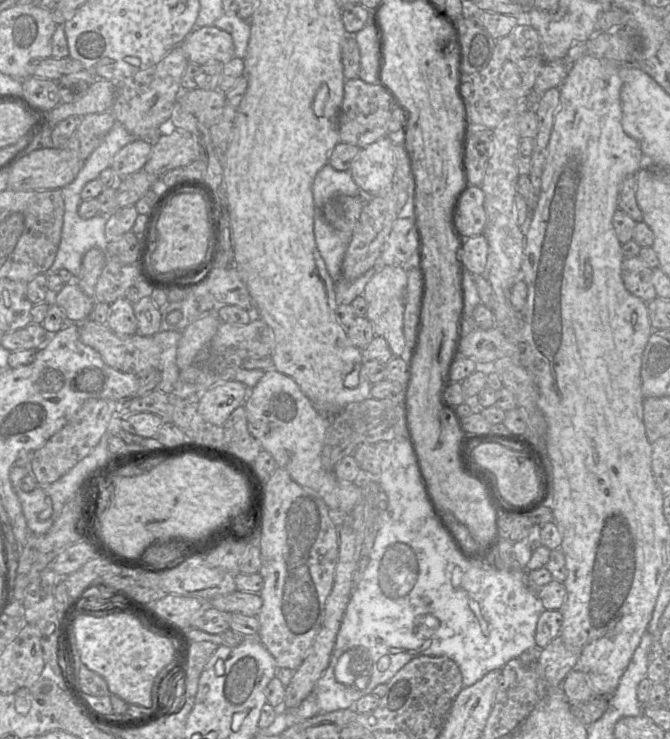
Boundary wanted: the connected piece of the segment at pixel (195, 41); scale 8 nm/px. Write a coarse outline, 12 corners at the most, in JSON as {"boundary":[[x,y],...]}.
{"boundary":[[216,26],[195,28],[181,46],[191,63],[227,63],[232,36]]}

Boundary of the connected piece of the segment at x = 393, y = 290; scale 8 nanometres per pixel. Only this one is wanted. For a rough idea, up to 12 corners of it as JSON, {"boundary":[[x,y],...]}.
{"boundary":[[384,266],[361,295],[375,337],[405,351],[406,266]]}

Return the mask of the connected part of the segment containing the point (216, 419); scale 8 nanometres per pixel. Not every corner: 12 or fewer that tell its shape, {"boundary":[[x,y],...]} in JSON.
{"boundary":[[235,380],[199,395],[207,424],[223,426],[250,390]]}

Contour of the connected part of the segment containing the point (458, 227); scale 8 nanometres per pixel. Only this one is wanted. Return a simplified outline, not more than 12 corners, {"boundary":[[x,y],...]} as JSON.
{"boundary":[[480,186],[455,200],[450,221],[456,235],[483,234],[487,220]]}

